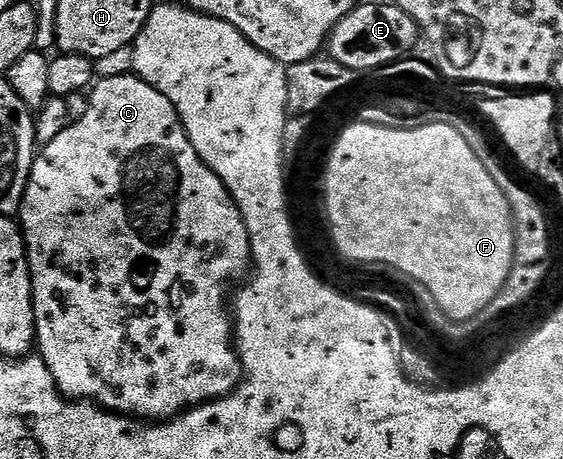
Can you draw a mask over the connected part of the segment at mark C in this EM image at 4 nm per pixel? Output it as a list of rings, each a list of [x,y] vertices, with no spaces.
[[[131,73],[110,77],[109,79],[97,78],[88,97],[88,108],[81,113],[80,119],[73,118],[68,127],[62,129],[62,133],[58,133],[58,137],[54,137],[54,141],[50,141],[50,145],[39,148],[36,160],[32,163],[32,172],[28,178],[24,199],[20,202],[18,222],[20,230],[24,232],[24,244],[28,250],[28,268],[32,278],[32,304],[36,318],[36,347],[40,358],[44,360],[46,369],[50,369],[50,377],[54,377],[54,385],[60,390],[64,398],[73,401],[91,401],[103,407],[106,411],[117,415],[127,415],[141,421],[175,419],[177,415],[187,411],[189,407],[198,407],[202,403],[224,398],[241,381],[240,357],[236,354],[234,346],[234,319],[230,314],[230,291],[228,295],[227,289],[224,288],[224,282],[227,279],[236,279],[244,270],[246,270],[245,272],[249,270],[252,258],[252,243],[248,239],[248,230],[244,224],[244,218],[238,209],[238,205],[233,201],[232,194],[224,188],[224,182],[202,161],[202,157],[198,157],[194,145],[190,145],[190,141],[186,137],[174,105],[170,105],[170,101],[166,101],[166,97],[162,97],[162,93],[158,93],[158,89],[146,85],[146,81],[142,81],[135,73]]]

